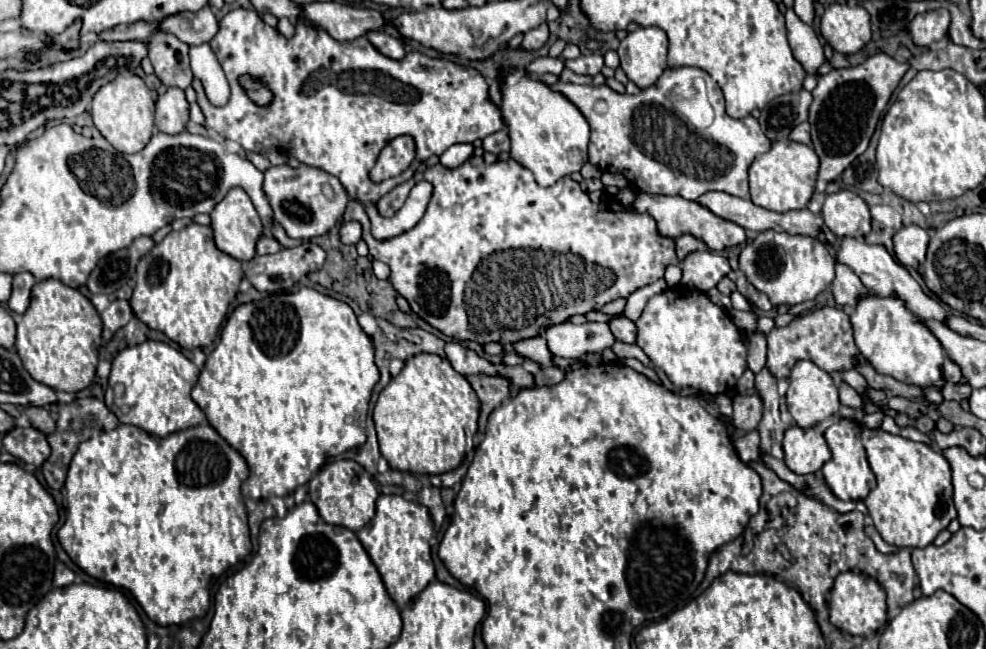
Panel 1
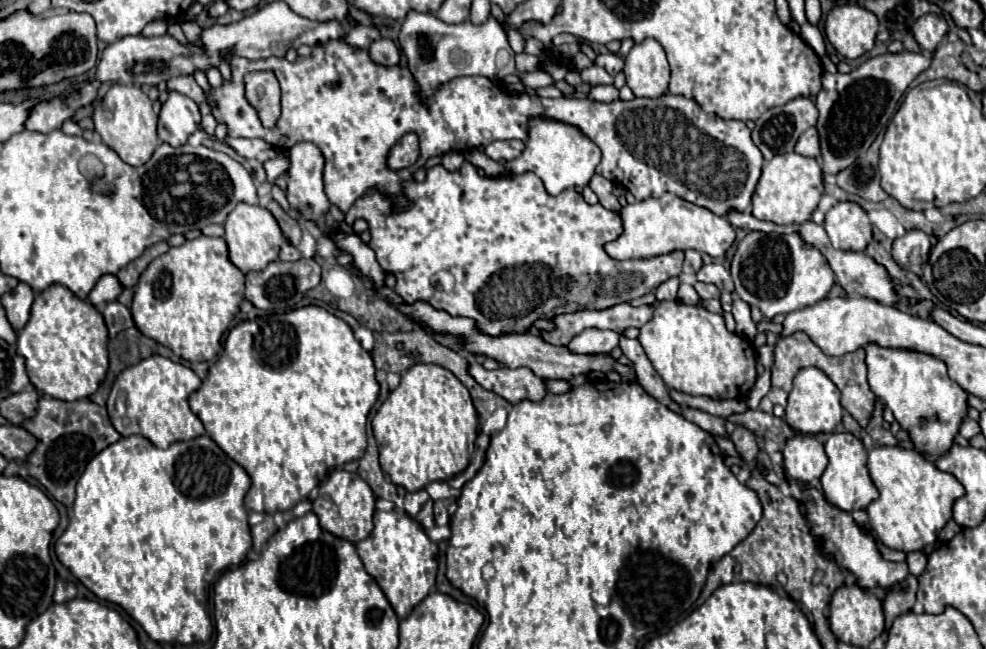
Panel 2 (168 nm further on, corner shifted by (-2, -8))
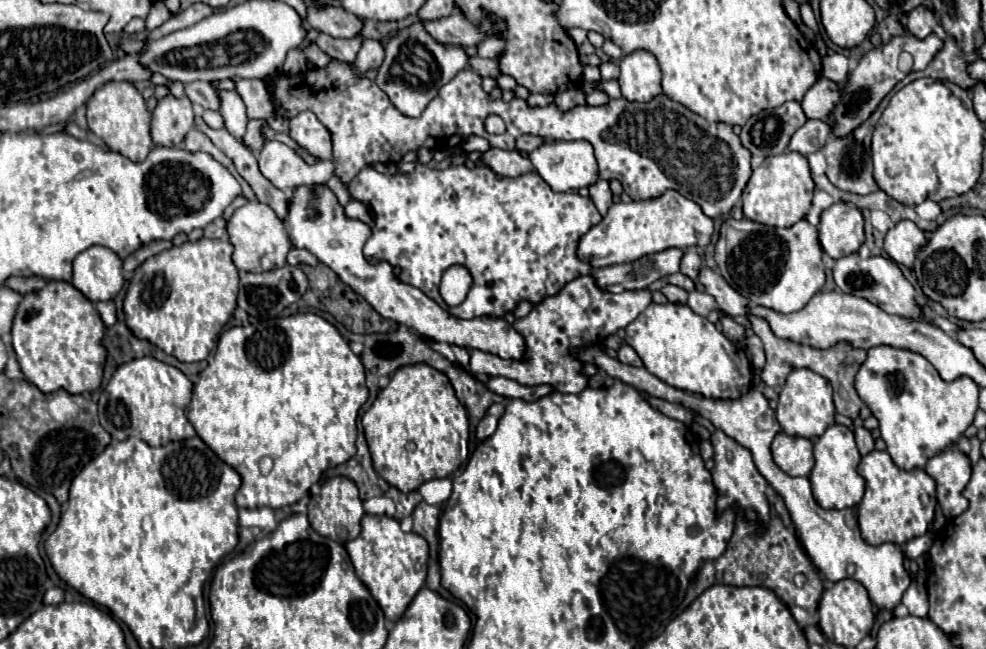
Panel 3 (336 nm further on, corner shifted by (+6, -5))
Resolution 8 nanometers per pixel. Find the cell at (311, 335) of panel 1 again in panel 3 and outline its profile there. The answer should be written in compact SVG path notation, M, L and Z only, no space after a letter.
M298 313L276 319L266 329L248 325L224 331L214 359L194 385L186 413L198 437L240 475L242 483L235 496L237 507L280 509L300 501L322 479L326 469L346 463L356 453L356 419L366 399L364 367L338 329L314 313Z

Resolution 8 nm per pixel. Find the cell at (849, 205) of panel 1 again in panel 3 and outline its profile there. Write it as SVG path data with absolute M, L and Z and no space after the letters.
M842 201L834 203L822 213L818 233L820 245L828 257L840 259L852 255L865 241L862 211Z

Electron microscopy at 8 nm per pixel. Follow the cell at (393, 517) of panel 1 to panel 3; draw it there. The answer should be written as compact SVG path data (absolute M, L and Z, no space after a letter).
M364 515L360 537L346 543L346 551L352 559L356 575L370 589L372 597L382 607L386 619L398 621L404 609L410 605L414 595L424 587L425 566L416 567L416 563L426 561L428 543L416 533L404 533L400 523L384 515Z

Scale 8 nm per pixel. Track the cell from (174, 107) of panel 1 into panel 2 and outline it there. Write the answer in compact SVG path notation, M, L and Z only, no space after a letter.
M170 92L162 104L158 118L158 136L162 142L182 146L188 136L200 126L200 112L194 100L178 92Z

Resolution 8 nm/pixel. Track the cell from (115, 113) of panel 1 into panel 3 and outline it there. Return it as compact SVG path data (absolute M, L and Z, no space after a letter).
M110 81L102 85L86 103L88 105L88 129L114 153L128 157L130 161L144 161L152 149L150 137L150 111L144 97L128 81Z

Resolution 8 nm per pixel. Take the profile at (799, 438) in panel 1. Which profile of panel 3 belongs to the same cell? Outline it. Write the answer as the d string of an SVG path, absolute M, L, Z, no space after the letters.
M778 433L772 441L772 457L784 473L808 477L812 471L812 441Z

